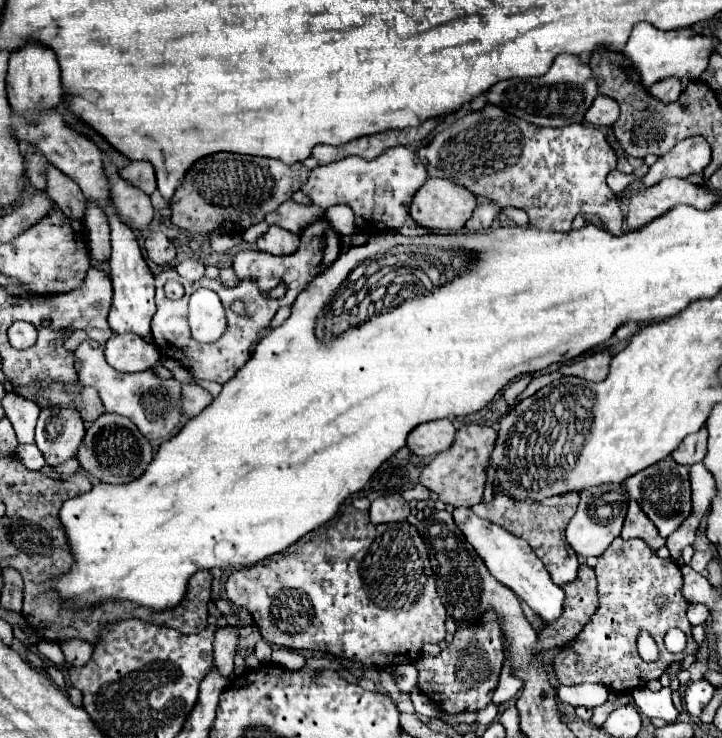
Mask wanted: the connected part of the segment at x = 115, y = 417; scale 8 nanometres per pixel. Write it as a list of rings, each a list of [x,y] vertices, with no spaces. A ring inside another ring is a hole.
[[[102,414],[88,430],[80,446],[78,460],[80,466],[96,480],[108,484],[126,484],[146,472],[146,466],[152,462],[154,450],[152,444],[140,434],[130,418],[120,414]]]

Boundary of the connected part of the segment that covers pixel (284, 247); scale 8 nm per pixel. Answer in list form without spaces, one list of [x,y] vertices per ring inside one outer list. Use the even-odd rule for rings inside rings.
[[[270,226],[270,230],[256,240],[256,246],[262,252],[288,256],[288,254],[294,254],[298,250],[298,242],[300,242],[298,234],[292,234],[288,230],[278,228],[278,226]]]

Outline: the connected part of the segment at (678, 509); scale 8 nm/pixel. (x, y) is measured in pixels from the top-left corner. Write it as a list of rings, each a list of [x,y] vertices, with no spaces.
[[[660,460],[652,464],[650,468],[630,476],[626,480],[626,490],[630,498],[634,498],[640,508],[648,514],[648,518],[656,524],[662,538],[668,538],[690,514],[692,500],[690,500],[690,478],[688,478],[688,466],[676,464],[674,460]]]

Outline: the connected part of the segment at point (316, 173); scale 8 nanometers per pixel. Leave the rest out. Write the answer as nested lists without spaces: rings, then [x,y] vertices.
[[[394,146],[370,162],[358,156],[348,156],[344,160],[318,166],[310,172],[302,192],[320,208],[330,208],[336,204],[350,206],[356,216],[356,226],[362,232],[384,226],[386,230],[394,230],[404,236],[420,236],[430,234],[430,230],[424,230],[410,218],[410,202],[426,178],[426,168],[420,164],[416,152],[406,146]]]

